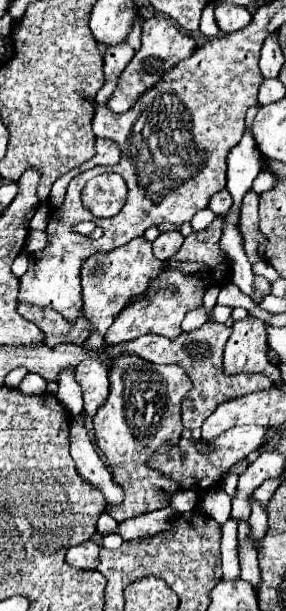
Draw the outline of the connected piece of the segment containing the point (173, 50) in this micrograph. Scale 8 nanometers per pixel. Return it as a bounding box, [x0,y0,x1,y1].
[106,16,196,114]

